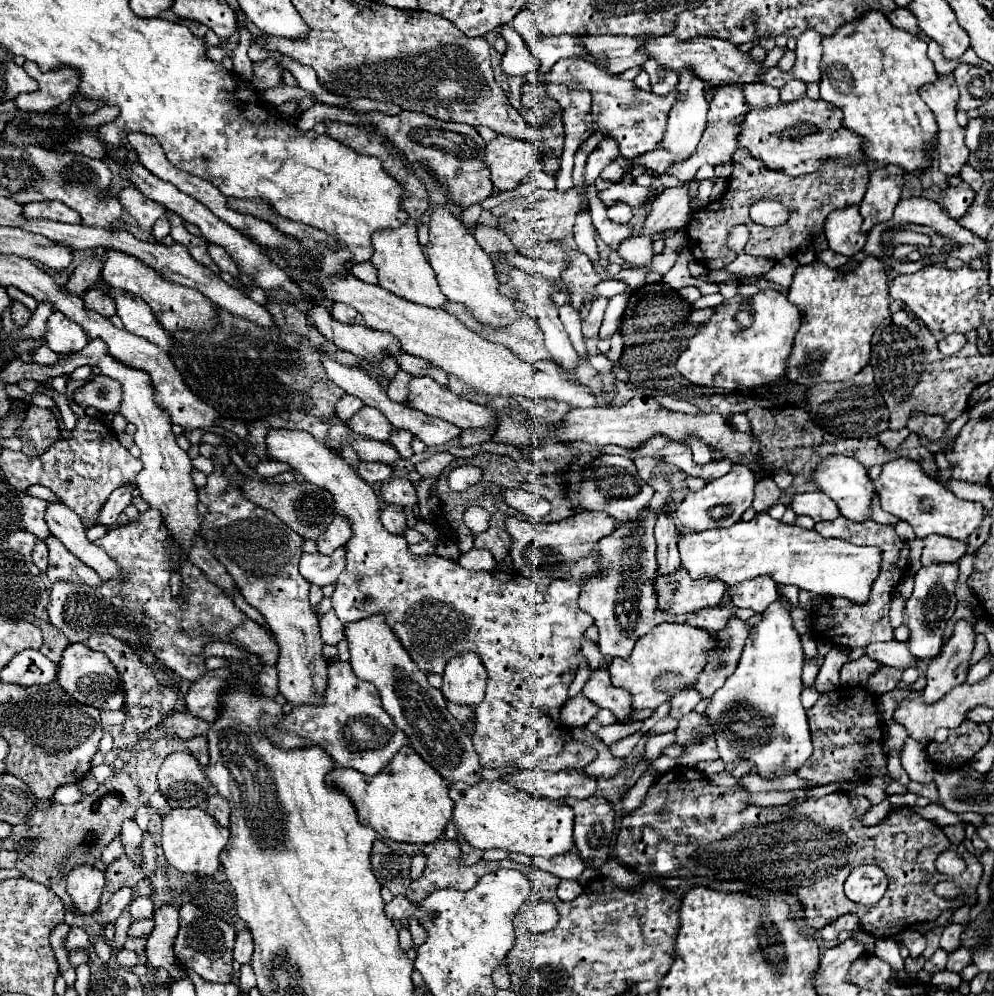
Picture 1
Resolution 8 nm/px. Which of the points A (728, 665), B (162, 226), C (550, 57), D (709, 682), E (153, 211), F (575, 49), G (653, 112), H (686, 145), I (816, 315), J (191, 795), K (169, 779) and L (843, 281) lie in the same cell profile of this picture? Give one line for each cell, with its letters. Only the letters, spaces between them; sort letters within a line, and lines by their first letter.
A D
B
C F
E
G
H
I L
J K

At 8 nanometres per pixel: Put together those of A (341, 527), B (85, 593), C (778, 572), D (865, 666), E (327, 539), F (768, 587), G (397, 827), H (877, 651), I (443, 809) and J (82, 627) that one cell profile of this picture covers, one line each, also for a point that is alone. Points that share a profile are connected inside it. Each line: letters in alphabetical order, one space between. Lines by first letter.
A E
B J
C
D
F
G I
H

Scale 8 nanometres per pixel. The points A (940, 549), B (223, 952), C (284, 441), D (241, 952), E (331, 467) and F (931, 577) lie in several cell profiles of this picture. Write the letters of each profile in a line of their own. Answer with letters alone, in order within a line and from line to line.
A
B
C E
D
F

